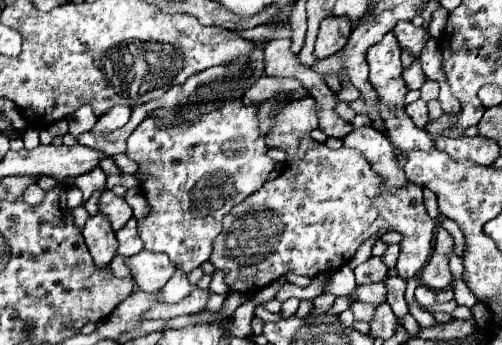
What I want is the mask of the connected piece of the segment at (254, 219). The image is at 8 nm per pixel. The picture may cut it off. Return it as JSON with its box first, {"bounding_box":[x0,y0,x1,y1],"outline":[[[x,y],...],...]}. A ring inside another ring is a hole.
{"bounding_box":[209,95,435,293],"outline":[[[311,95],[295,99],[281,109],[281,113],[275,117],[273,129],[265,135],[265,143],[287,153],[285,169],[279,177],[267,181],[257,193],[253,193],[241,205],[235,205],[229,215],[225,215],[223,231],[217,235],[213,243],[213,257],[209,259],[215,269],[225,273],[225,285],[231,293],[249,293],[255,291],[255,287],[263,289],[287,273],[305,277],[335,273],[353,259],[355,251],[365,239],[387,227],[405,235],[399,244],[402,254],[396,264],[397,275],[401,279],[415,277],[429,259],[433,239],[431,231],[435,229],[435,221],[425,211],[423,187],[409,183],[409,187],[383,189],[381,177],[371,171],[371,165],[359,151],[347,147],[333,151],[327,149],[325,143],[311,139],[309,133],[317,127],[317,121],[311,121],[311,115],[315,115],[315,99]]]}

